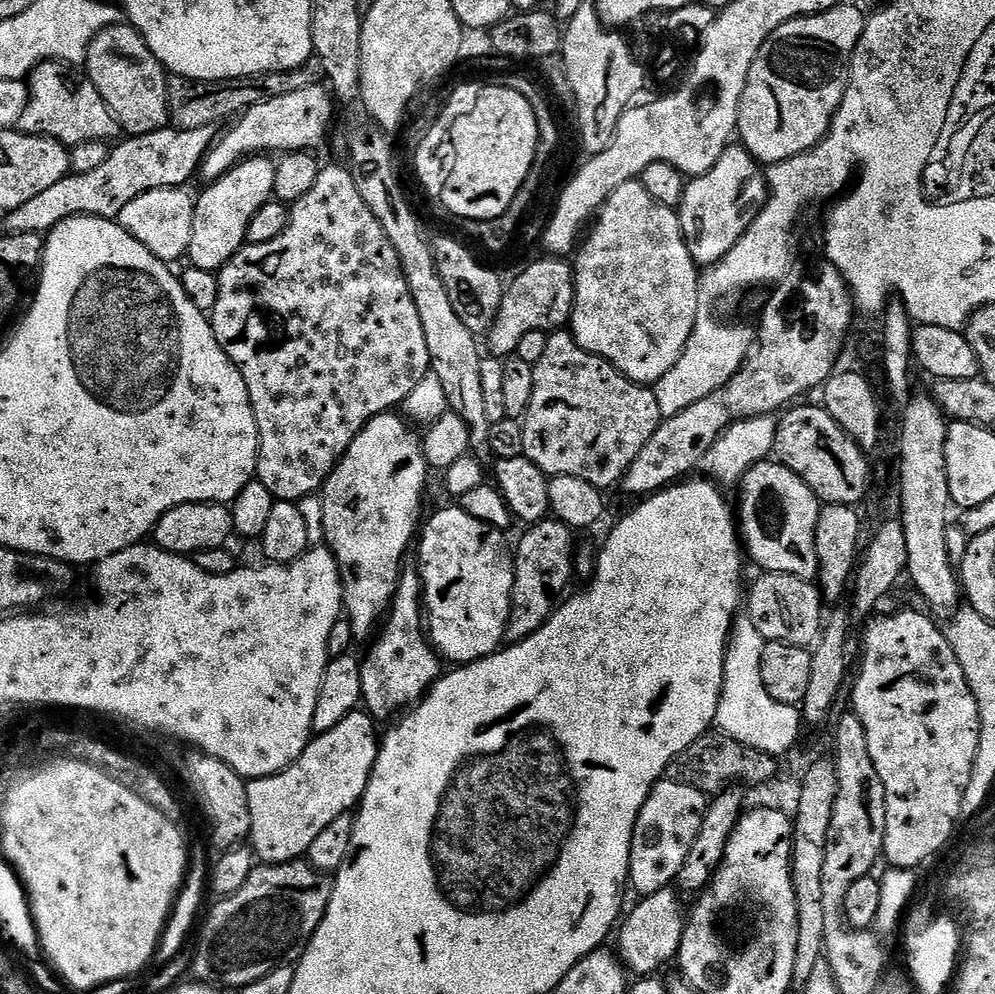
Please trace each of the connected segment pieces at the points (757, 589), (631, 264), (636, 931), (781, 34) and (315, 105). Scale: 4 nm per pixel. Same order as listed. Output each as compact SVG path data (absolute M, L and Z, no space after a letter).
M764 572L752 584L752 589L746 592L746 615L754 622L754 630L762 634L765 642L774 644L793 644L799 648L815 645L822 631L822 616L820 620L820 604L822 597L817 585L810 580L803 580L781 572Z
M634 179L618 186L618 190L610 194L591 228L587 233L588 241L587 236L583 241L584 249L582 244L575 253L574 306L570 321L572 337L582 350L610 362L634 383L655 386L662 374L668 373L674 362L682 358L682 350L696 329L701 302L701 273L684 241L677 209L654 202L639 179Z
M675 887L663 888L658 890L658 894L637 899L636 909L629 916L627 913L623 917L618 928L618 955L629 973L637 972L637 977L648 978L656 974L663 964L668 964L671 960L673 963L677 959L686 923L686 908L684 912L680 899L681 893Z
M846 2L813 16L794 18L770 38L758 50L754 66L746 78L746 90L742 90L742 102L738 110L738 140L745 144L747 155L764 166L771 166L811 152L830 130L832 119L840 109L842 98L848 85L848 71L852 65L852 55L864 33L866 12L858 5Z
M321 84L308 86L291 94L282 94L259 106L250 107L230 127L228 132L221 133L216 143L204 156L200 165L201 177L211 182L222 177L234 165L243 159L257 154L266 154L270 150L305 151L314 150L326 138L332 124L332 115L337 105L327 87Z

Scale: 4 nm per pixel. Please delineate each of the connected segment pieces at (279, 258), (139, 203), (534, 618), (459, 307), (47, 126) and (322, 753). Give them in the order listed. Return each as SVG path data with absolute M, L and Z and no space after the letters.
M336 164L321 167L314 187L309 190L298 202L290 205L288 225L278 238L261 244L245 243L230 262L221 268L216 281L218 282L218 298L214 302L214 310L210 313L212 329L222 350L238 366L242 378L246 382L246 390L250 394L250 402L254 410L254 418L258 426L260 449L256 459L255 479L270 490L270 494L277 501L298 502L307 496L317 495L323 489L328 476L336 469L336 464L346 454L350 442L375 416L384 412L399 409L407 400L408 395L422 382L424 376L429 375L432 363L430 350L426 350L426 333L422 330L422 321L418 319L418 310L414 306L414 298L410 294L410 286L404 277L398 254L386 238L378 218L362 202L362 194L358 194L358 186L354 186L354 178L347 167Z
M163 188L162 190L150 190L134 202L127 204L118 217L118 222L150 254L154 254L159 260L173 262L172 260L183 261L188 255L190 246L190 230L194 230L194 210L196 201L193 193L188 193L184 188Z
M545 518L523 529L524 537L514 544L514 563L516 577L512 587L512 609L504 639L508 644L520 644L530 634L543 628L554 611L552 599L565 595L564 587L568 579L574 576L574 551L576 540L573 529L567 528L560 520Z
M444 236L440 241L435 241L434 255L436 257L436 269L442 280L442 286L446 288L446 294L450 296L450 303L454 306L454 314L462 318L462 323L476 335L483 337L492 328L494 318L498 314L498 306L504 297L505 281L500 281L496 272L491 272L484 264L479 264L472 257L468 248L463 248L456 240Z
M47 60L32 71L26 83L28 105L22 110L19 131L31 136L54 138L59 144L69 146L112 139L115 141L121 135L120 124L114 118L110 106L102 102L102 94L98 94L87 75L73 65Z
M367 711L351 712L342 718L342 722L338 722L338 726L334 726L334 730L313 735L304 753L288 768L283 768L273 776L248 780L250 848L257 861L264 864L289 864L292 860L301 859L307 853L310 842L314 842L314 838L318 838L318 834L322 834L322 830L326 830L334 818L349 815L359 805L380 753L376 728L377 721Z

